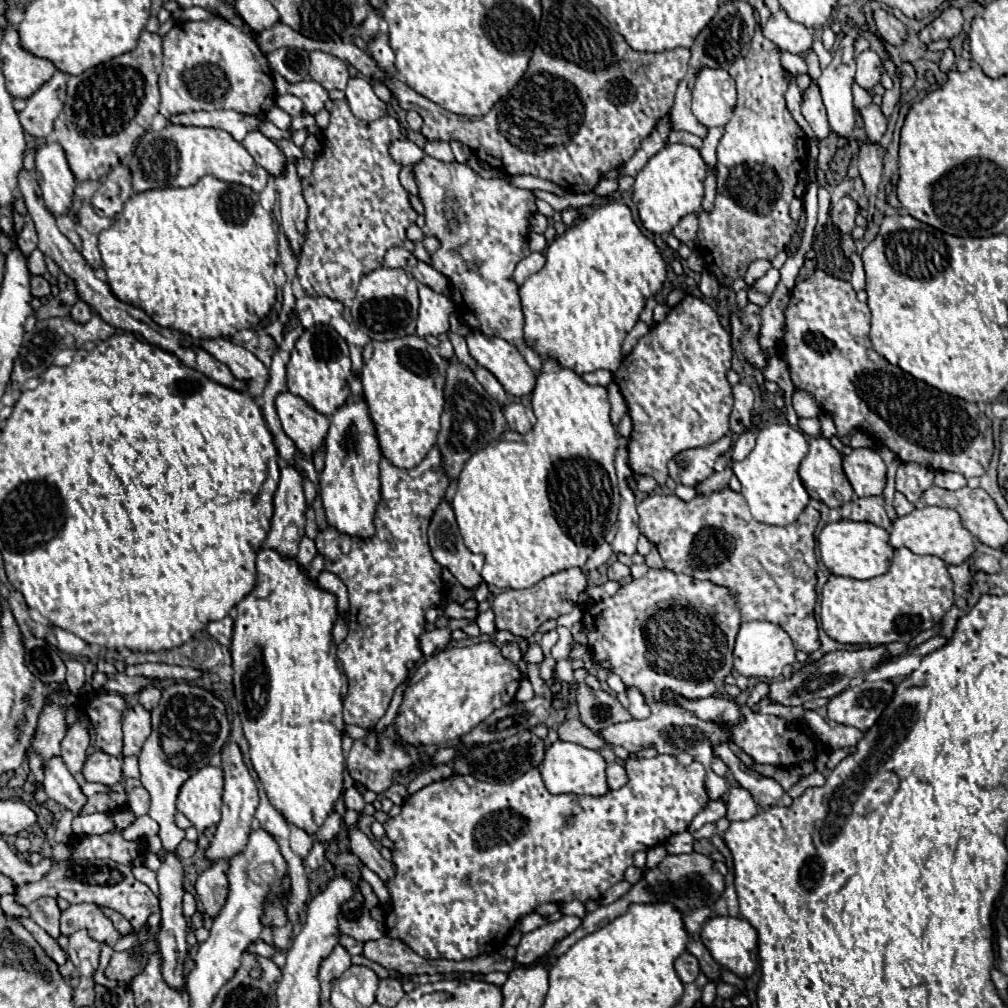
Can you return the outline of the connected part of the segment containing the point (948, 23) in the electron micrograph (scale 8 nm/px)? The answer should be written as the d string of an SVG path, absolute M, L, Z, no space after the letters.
M948 6L936 20L932 20L918 36L922 42L930 44L934 40L950 40L954 36L958 36L962 32L962 26L964 26L964 16L962 16L962 10L956 8L956 6Z

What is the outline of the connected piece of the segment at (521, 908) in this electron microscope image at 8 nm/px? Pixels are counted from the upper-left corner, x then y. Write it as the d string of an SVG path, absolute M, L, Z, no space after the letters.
M658 754L652 760L646 758L628 758L624 764L624 770L628 772L628 784L622 786L620 790L610 790L604 796L576 796L576 794L560 794L554 796L546 790L540 770L530 768L524 776L516 778L510 784L494 784L494 782L482 782L476 780L474 776L460 776L454 774L450 778L444 778L440 782L432 782L430 786L424 786L422 790L414 792L402 806L402 812L394 818L390 818L384 828L386 828L386 836L394 842L396 852L392 852L392 860L396 866L396 878L390 880L388 892L390 892L390 900L392 900L392 912L386 918L386 934L392 938L398 938L402 942L406 942L416 954L420 954L422 958L428 960L466 960L466 958L476 958L480 954L490 954L490 952L498 952L502 946L492 946L500 944L508 938L510 928L514 928L514 924L534 912L534 908L538 904L544 902L552 902L552 904L566 904L572 900L600 900L602 894L612 888L614 884L618 884L620 880L624 880L624 870L628 866L632 866L632 856L636 850L648 850L652 846L664 844L670 836L680 834L688 828L688 824L692 822L692 818L708 804L708 794L706 794L706 770L700 762L692 762L690 766L682 766L676 756L670 754Z

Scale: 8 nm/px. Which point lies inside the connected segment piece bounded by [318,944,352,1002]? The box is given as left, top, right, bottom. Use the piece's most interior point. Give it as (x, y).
(339, 960)

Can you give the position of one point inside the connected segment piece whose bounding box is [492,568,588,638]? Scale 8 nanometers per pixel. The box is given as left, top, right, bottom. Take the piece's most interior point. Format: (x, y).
(521, 612)

